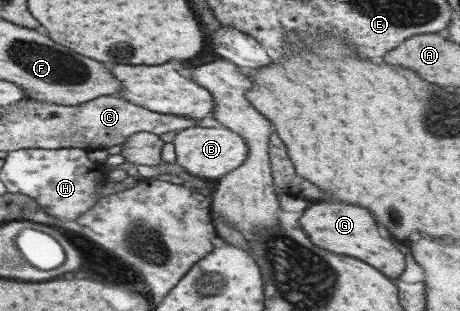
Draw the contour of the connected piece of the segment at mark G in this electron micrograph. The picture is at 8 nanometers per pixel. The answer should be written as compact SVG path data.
M314 203L306 211L302 211L300 227L310 237L310 241L322 249L330 249L338 255L348 255L366 261L368 265L374 265L378 271L390 279L398 279L398 276L406 267L406 257L392 245L388 239L380 235L380 229L368 209L356 207L356 205L344 205L344 203Z

